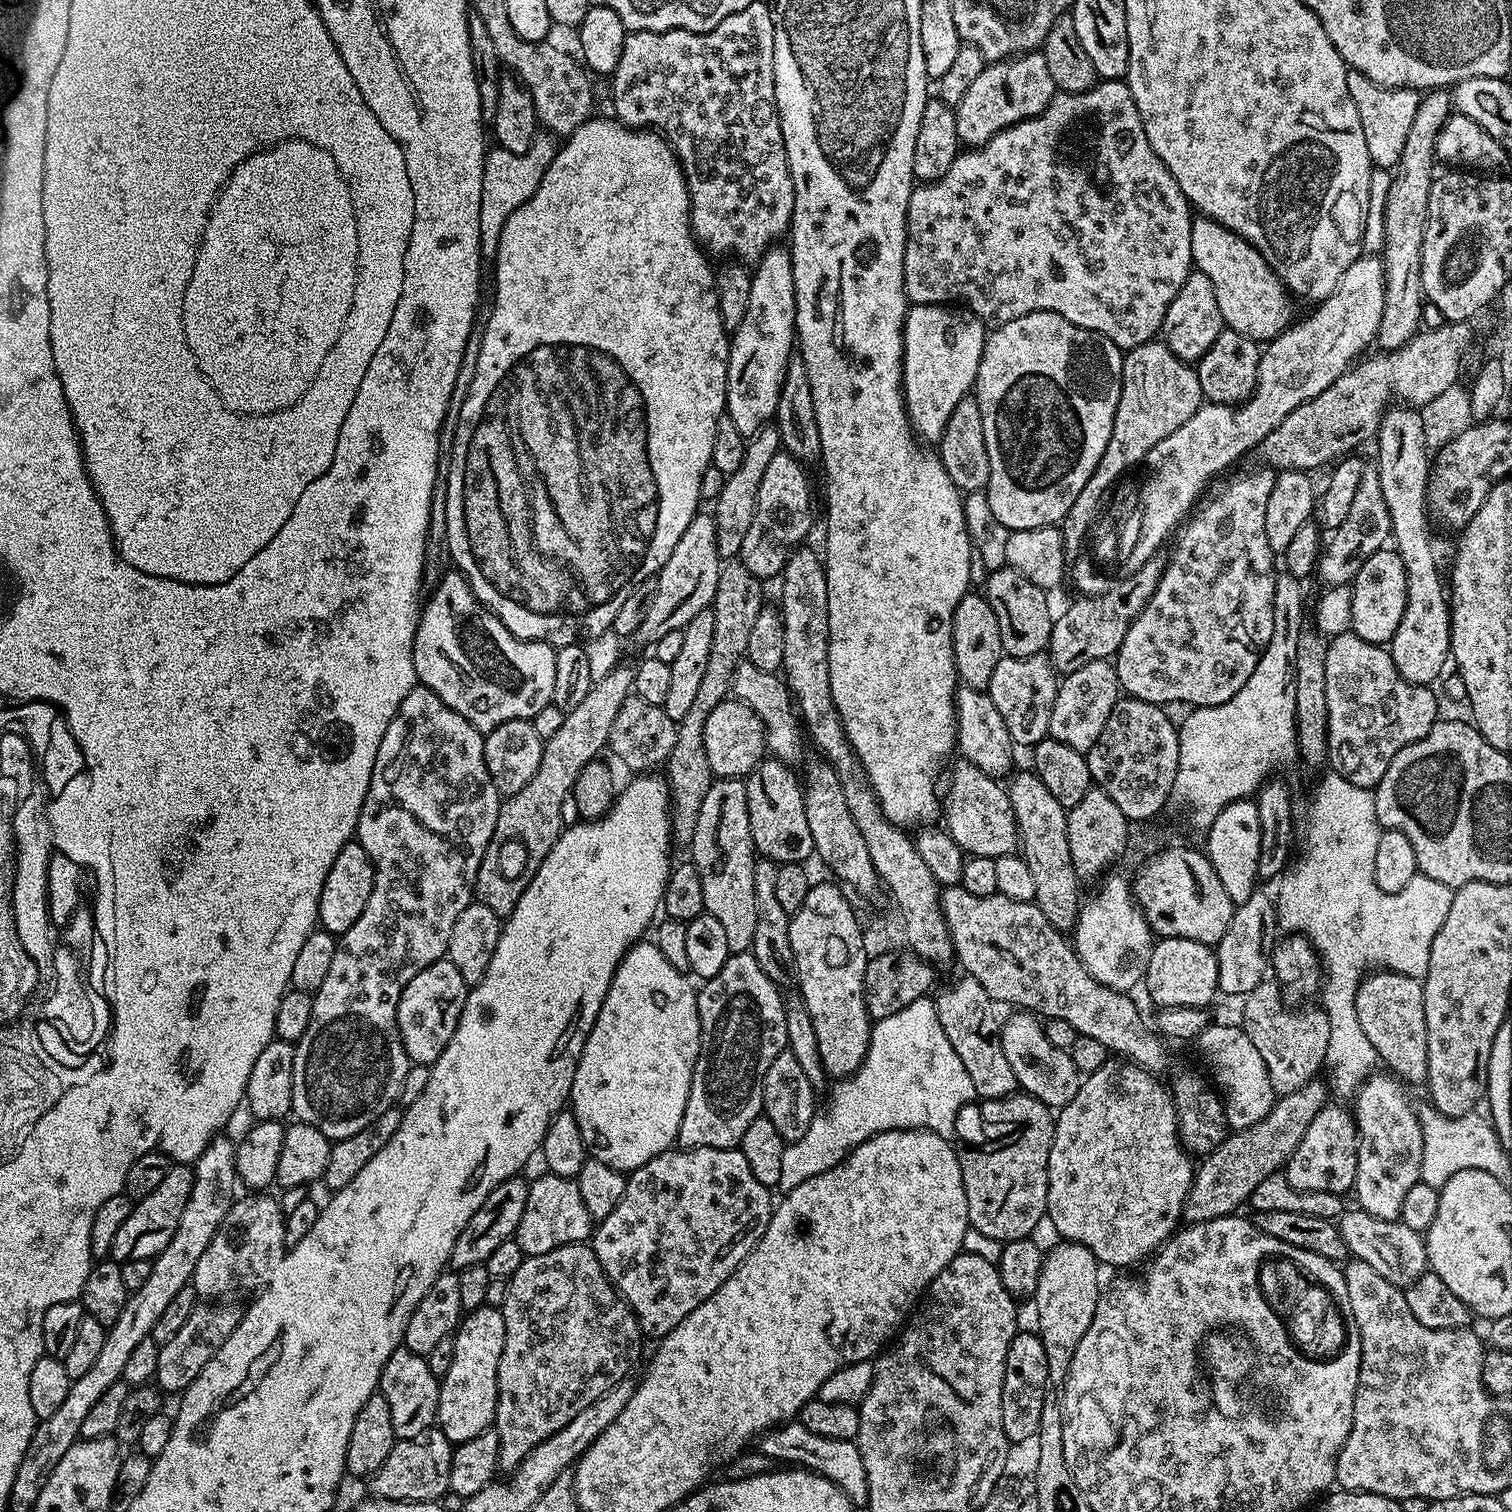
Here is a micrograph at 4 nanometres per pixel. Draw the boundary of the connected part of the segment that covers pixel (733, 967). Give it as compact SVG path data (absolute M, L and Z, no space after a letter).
M751 951L729 955L726 966L716 976L703 981L696 993L700 1019L700 1053L690 1082L686 1110L682 1114L676 1144L680 1148L736 1148L746 1126L764 1110L762 1078L770 1070L770 1062L788 1048L786 1014L781 989L758 966Z

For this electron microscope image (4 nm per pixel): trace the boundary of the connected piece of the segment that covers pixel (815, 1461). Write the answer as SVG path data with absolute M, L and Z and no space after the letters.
M793 1418L759 1437L758 1451L781 1465L799 1466L825 1476L827 1480L837 1484L842 1494L846 1494L846 1498L850 1498L854 1505L864 1506L868 1503L870 1482L866 1482L866 1465L862 1463L862 1454L855 1440L831 1440L822 1438L822 1434L810 1434L810 1430L806 1430L799 1419Z

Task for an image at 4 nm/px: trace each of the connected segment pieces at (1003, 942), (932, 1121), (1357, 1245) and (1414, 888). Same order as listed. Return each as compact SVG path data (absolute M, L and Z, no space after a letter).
M963 886L945 887L941 891L940 900L942 914L949 926L955 959L965 968L963 971L967 975L982 984L997 1005L1016 1004L1012 1006L1027 1010L1040 1018L1062 1018L1062 1022L1070 1022L1070 1026L1074 1026L1077 1034L1098 1039L1109 1053L1127 1058L1142 1070L1153 1074L1161 1074L1160 1072L1167 1070L1168 1052L1164 1049L1165 1041L1159 1035L1153 1034L1150 1028L1148 1033L1135 1002L1131 1000L1133 997L1123 992L1115 992L1110 986L1094 979L1076 955L1075 947L1069 941L1068 944L1064 941L1065 933L1052 926L1033 901L1018 902L999 894L979 896L970 894L970 890Z
M928 998L910 1002L906 1010L898 1010L898 1014L890 1014L875 1021L864 1065L853 1076L841 1079L837 1084L840 1085L833 1090L829 1104L825 1108L823 1105L822 1110L817 1111L816 1117L806 1129L806 1134L802 1134L802 1138L785 1143L782 1150L782 1171L778 1177L778 1188L781 1193L794 1190L794 1186L802 1186L806 1178L814 1178L830 1170L835 1164L840 1164L848 1157L851 1149L879 1132L925 1128L927 1132L937 1132L945 1138L951 1137L960 1111L976 1096L966 1066L962 1066L962 1058L958 1058L945 1031L942 1030L935 1003Z
M1353 1208L1338 1219L1337 1228L1349 1253L1377 1270L1391 1285L1408 1287L1428 1270L1423 1235L1399 1220L1374 1218L1359 1208Z
M1328 774L1317 786L1312 805L1308 808L1308 817L1304 820L1304 849L1300 852L1300 861L1297 864L1295 861L1279 877L1280 889L1274 892L1277 925L1285 933L1306 937L1320 957L1326 979L1318 1004L1330 1022L1330 1042L1324 1059L1328 1072L1326 1083L1335 1095L1337 1092L1340 1096L1351 1097L1377 1071L1378 1057L1374 1046L1370 1046L1366 1034L1362 1034L1362 1026L1358 1026L1356 995L1361 980L1369 970L1397 972L1415 980L1423 978L1430 966L1430 946L1438 930L1442 930L1442 922L1446 922L1452 901L1453 889L1427 878L1410 881L1403 890L1398 890L1398 894L1378 890L1378 882L1374 882L1374 857L1381 831L1375 791L1359 788L1346 782L1346 778Z

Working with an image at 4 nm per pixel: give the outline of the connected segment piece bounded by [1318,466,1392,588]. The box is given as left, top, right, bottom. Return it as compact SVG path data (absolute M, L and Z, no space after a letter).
M1365 467L1346 519L1343 520L1342 526L1331 529L1329 536L1332 537L1329 540L1327 537L1319 555L1318 576L1320 574L1321 585L1330 588L1343 584L1351 585L1362 562L1366 562L1366 558L1370 558L1370 554L1385 547L1389 543L1391 535L1390 510L1386 510L1386 497L1382 495L1382 482L1378 482L1375 467Z

